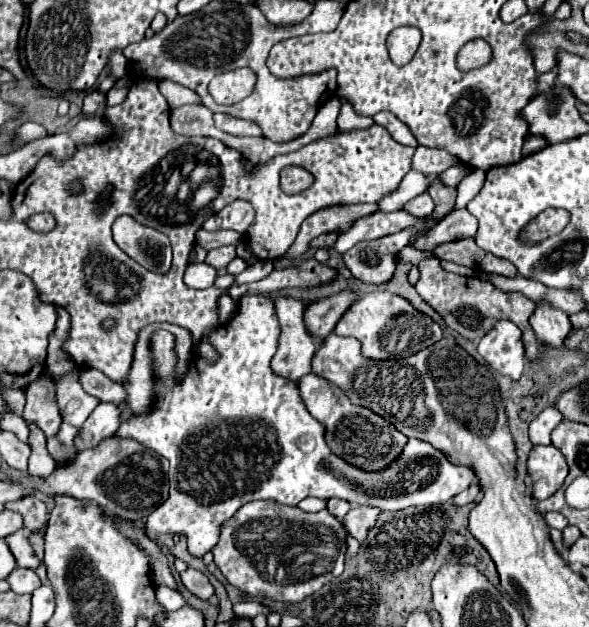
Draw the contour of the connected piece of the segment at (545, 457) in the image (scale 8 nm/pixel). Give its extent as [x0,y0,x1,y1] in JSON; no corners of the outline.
[528,446,568,500]

